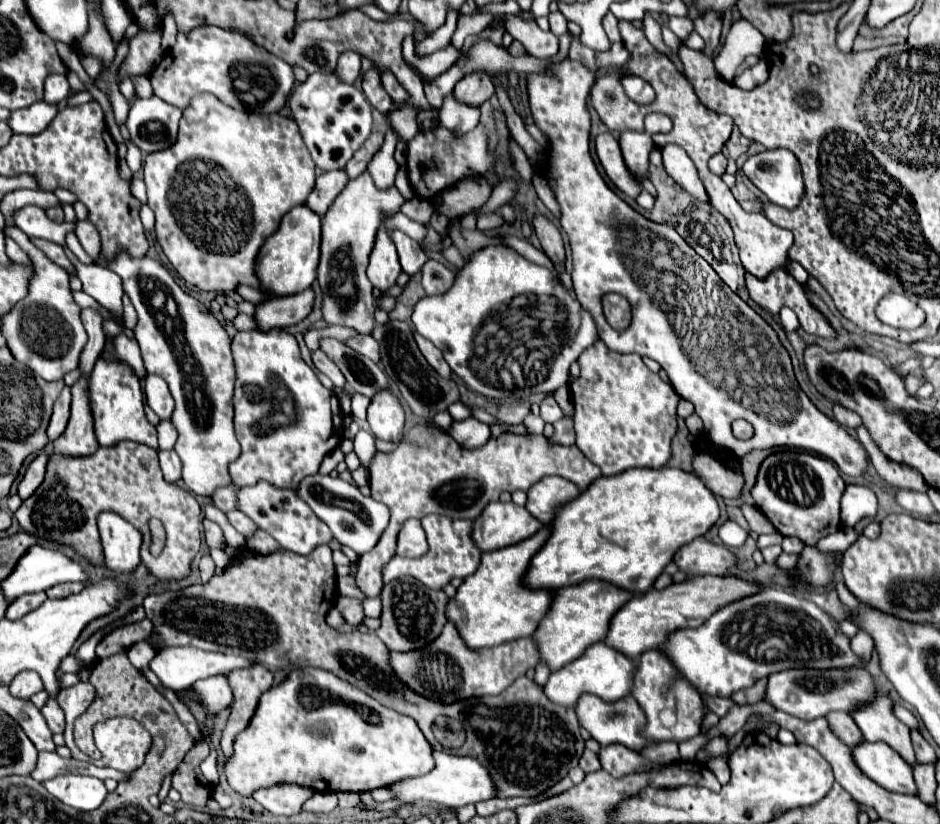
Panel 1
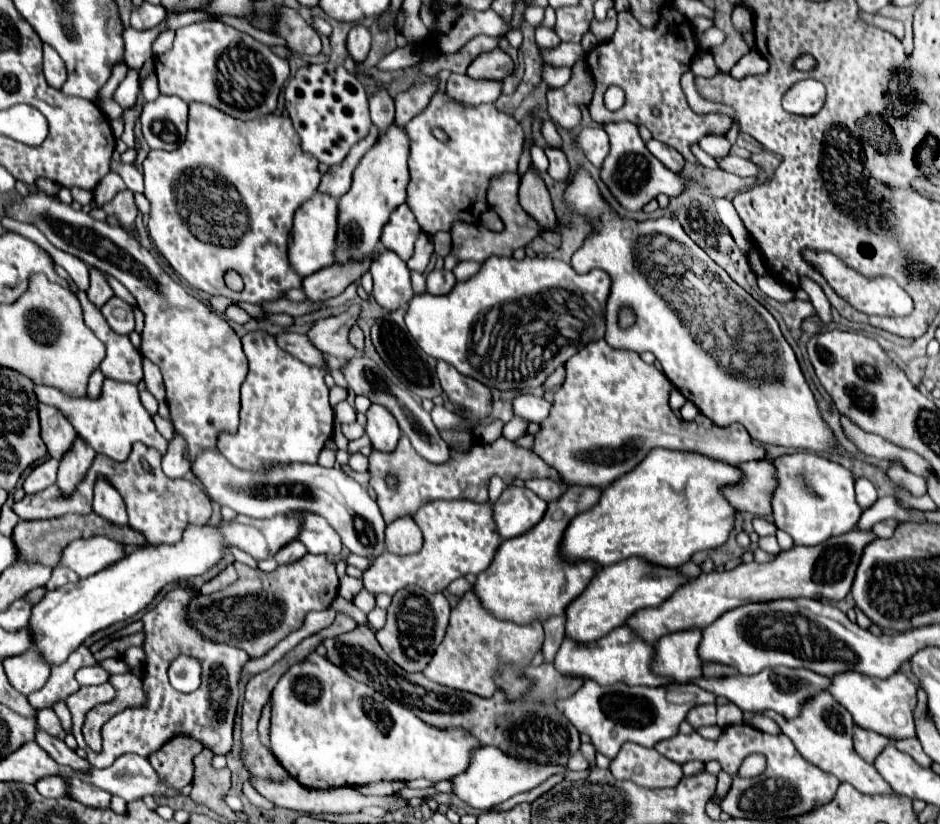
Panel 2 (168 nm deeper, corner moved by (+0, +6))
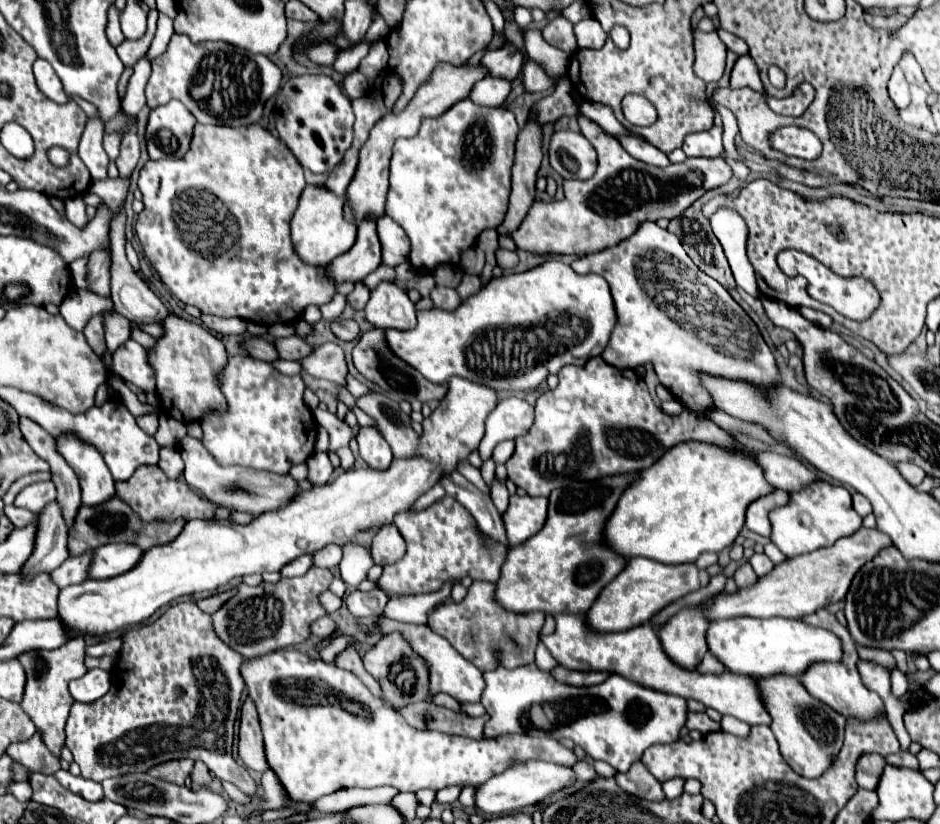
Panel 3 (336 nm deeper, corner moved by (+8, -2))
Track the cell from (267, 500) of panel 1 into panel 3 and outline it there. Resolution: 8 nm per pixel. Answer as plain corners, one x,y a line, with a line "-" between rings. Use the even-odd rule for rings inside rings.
327,544
327,548
313,554
313,562
319,568
335,568
335,566
339,566
341,558
343,558
343,550
335,544

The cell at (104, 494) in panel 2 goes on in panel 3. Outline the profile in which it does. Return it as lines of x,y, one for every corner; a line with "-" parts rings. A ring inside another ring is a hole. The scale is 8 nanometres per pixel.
61,434
55,438
55,450
75,470
81,484
83,504
103,504
115,494
115,480
93,444
75,434

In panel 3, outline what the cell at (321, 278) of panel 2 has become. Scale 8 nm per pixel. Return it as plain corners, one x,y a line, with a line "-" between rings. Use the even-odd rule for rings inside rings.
367,216
357,230
357,242
343,256
329,264
335,286
341,282
359,282
381,264
381,242
377,238
377,220

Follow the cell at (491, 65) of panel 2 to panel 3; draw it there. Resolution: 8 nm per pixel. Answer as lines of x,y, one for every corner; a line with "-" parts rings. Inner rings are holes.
505,44
497,50
485,52
481,64
487,66
493,76
515,80
523,68
523,52
513,44

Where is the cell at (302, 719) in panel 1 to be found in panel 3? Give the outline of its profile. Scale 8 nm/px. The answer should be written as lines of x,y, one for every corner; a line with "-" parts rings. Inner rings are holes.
273,650
263,656
245,658
241,664
241,676
245,680
247,696
255,702
259,712
269,768
279,776
289,798
295,802
315,802
317,798
333,794
339,788
393,786
401,792
417,792
421,788
441,790
453,784
483,784
491,776
501,774
509,764
527,760
545,760
561,766
573,766
579,762
573,750
547,736
531,738
503,734
489,740
473,740
441,732
415,730
405,724
399,712
387,708
381,698
375,698
357,676
297,650

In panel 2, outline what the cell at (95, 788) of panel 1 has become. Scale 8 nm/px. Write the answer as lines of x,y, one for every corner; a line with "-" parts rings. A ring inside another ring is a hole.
47,776
35,784
45,798
69,798
69,784
61,776

